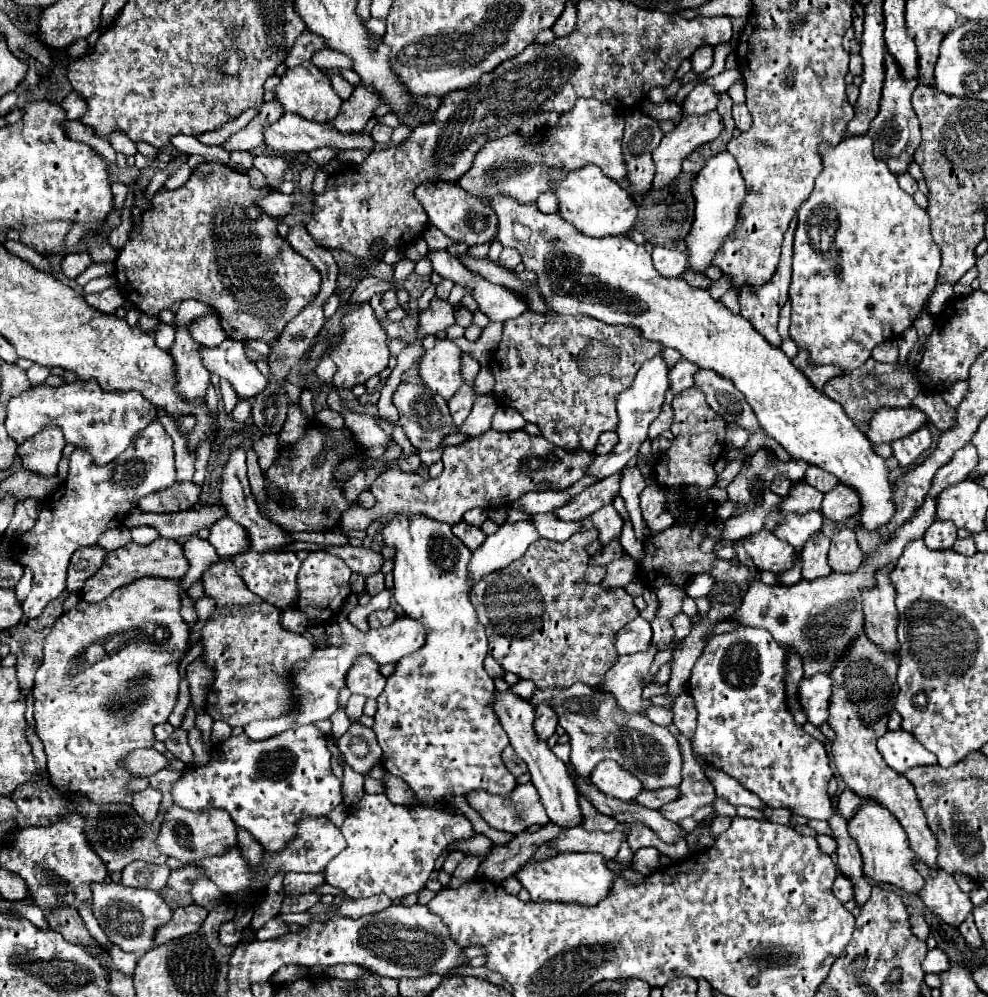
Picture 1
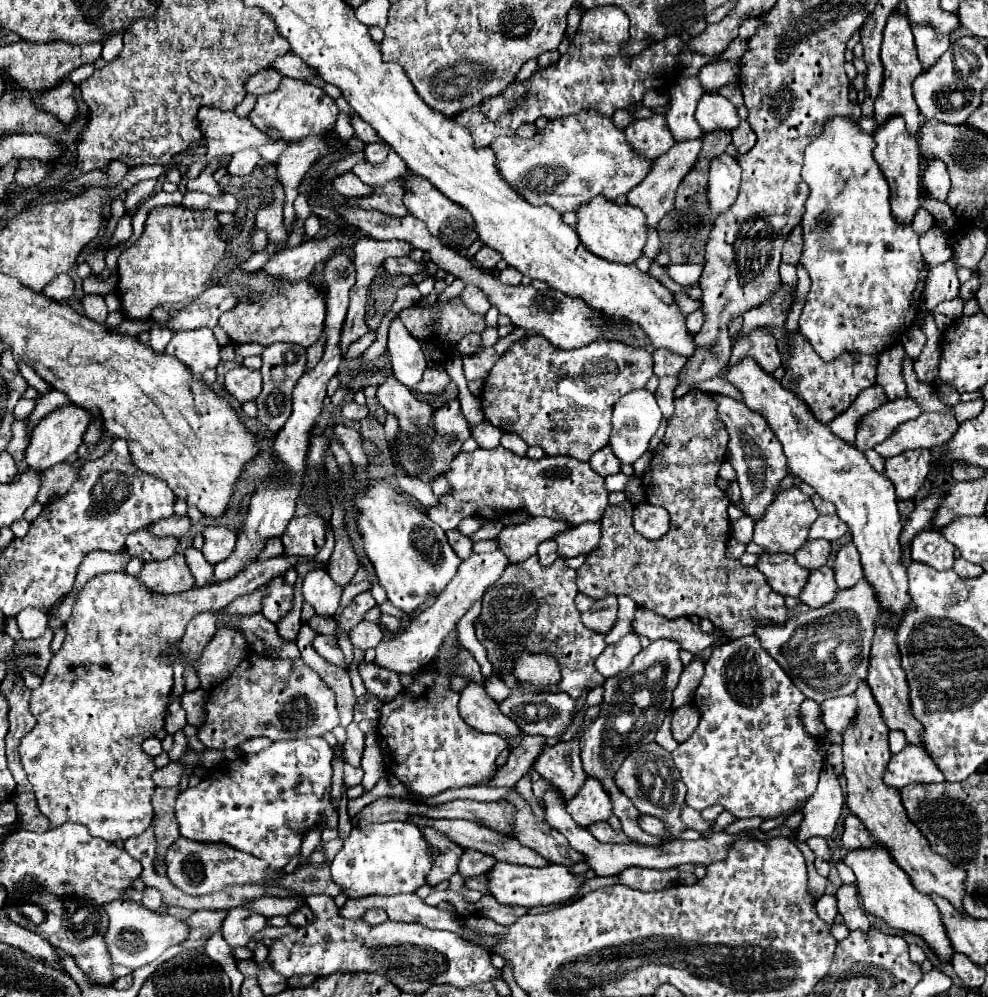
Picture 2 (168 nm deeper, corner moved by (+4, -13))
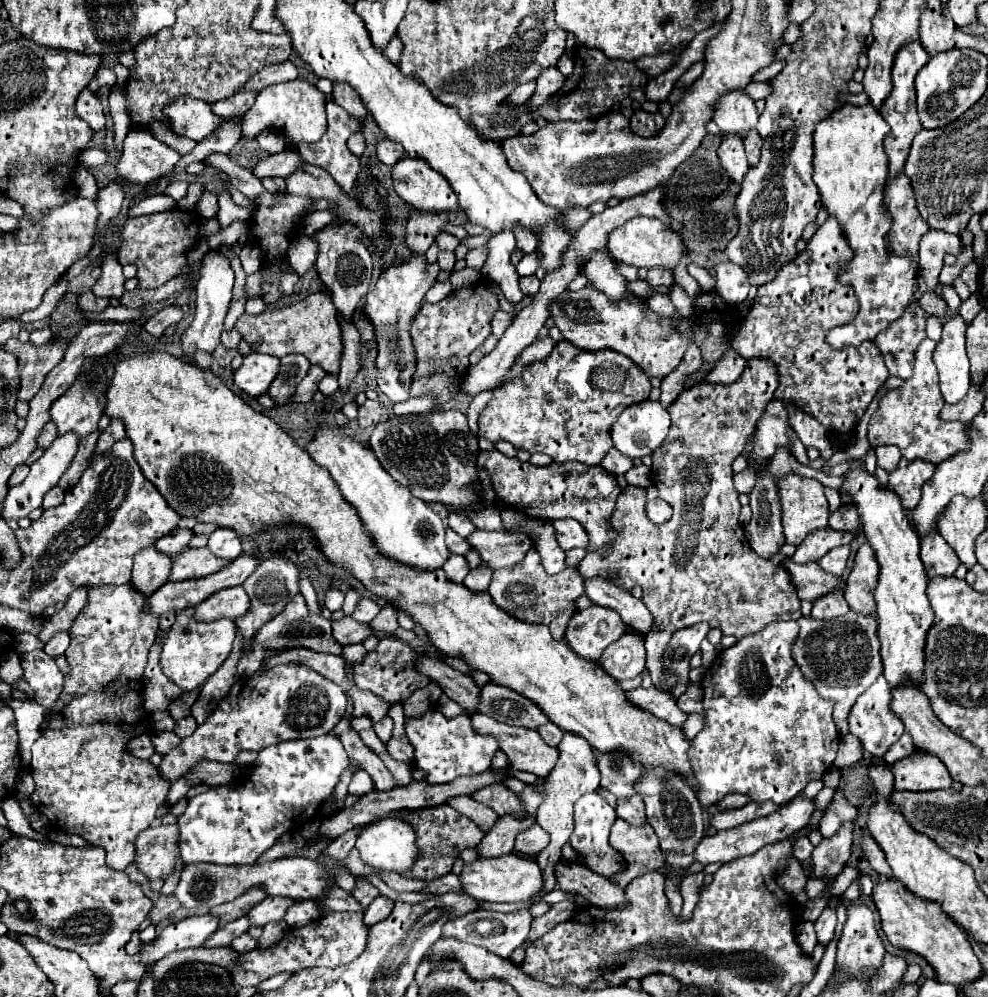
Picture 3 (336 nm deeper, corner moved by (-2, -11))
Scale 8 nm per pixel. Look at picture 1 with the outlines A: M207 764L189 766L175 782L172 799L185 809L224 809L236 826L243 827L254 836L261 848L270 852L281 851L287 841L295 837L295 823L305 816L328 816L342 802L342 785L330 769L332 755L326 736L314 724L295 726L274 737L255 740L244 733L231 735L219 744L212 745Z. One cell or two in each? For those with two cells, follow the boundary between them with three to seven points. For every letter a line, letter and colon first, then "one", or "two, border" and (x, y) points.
A: one

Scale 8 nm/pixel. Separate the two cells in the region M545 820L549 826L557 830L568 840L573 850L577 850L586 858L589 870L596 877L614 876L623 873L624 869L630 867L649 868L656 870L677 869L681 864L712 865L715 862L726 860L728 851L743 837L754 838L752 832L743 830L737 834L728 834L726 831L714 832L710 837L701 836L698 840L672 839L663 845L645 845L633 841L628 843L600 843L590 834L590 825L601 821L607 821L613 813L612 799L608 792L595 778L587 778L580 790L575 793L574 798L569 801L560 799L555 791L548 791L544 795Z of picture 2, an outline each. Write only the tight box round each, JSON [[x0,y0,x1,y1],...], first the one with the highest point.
[[565,778,613,829],[544,791,754,877]]

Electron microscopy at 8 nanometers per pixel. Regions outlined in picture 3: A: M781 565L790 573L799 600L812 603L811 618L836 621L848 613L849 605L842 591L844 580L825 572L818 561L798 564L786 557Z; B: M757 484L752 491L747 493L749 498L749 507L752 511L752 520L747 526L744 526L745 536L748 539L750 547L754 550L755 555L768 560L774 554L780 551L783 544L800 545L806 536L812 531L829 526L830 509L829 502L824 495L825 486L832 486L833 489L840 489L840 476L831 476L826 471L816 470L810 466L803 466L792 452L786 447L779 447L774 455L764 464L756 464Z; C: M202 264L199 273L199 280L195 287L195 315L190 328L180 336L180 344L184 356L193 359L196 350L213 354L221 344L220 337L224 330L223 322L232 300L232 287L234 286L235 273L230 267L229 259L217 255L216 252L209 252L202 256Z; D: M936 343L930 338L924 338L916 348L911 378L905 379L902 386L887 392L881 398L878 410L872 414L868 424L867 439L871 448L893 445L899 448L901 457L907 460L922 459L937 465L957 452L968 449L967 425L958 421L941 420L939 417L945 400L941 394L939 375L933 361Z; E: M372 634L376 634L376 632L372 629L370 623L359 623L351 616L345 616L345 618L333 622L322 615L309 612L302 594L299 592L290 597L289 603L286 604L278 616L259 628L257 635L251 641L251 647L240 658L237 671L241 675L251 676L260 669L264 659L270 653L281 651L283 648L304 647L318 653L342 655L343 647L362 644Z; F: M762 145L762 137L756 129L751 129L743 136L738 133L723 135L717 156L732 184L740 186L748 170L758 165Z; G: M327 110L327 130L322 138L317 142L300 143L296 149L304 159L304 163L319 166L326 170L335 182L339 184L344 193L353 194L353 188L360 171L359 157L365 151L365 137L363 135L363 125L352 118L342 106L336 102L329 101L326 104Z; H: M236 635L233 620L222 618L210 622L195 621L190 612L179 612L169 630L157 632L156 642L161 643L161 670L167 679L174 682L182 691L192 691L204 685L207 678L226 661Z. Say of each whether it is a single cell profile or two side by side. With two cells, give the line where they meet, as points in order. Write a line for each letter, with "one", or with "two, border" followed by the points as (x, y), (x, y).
A: two, border (841, 590), (830, 591), (811, 602)
B: two, border (824, 486), (817, 479), (802, 474), (786, 475), (777, 483), (780, 522), (785, 542)
C: one
D: one
E: two, border (331, 621), (331, 633), (343, 646)
F: two, border (742, 136), (747, 164), (750, 167)
G: two, border (361, 131), (356, 131), (346, 141), (346, 146), (358, 157)
H: one

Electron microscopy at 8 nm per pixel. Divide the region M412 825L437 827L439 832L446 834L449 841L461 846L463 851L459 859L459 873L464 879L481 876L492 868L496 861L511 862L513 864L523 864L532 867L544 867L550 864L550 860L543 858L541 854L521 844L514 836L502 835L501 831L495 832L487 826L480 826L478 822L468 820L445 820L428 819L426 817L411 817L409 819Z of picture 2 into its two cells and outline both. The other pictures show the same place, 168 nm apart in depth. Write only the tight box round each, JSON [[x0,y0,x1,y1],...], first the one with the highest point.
[[409,817,550,867],[459,849,496,879]]

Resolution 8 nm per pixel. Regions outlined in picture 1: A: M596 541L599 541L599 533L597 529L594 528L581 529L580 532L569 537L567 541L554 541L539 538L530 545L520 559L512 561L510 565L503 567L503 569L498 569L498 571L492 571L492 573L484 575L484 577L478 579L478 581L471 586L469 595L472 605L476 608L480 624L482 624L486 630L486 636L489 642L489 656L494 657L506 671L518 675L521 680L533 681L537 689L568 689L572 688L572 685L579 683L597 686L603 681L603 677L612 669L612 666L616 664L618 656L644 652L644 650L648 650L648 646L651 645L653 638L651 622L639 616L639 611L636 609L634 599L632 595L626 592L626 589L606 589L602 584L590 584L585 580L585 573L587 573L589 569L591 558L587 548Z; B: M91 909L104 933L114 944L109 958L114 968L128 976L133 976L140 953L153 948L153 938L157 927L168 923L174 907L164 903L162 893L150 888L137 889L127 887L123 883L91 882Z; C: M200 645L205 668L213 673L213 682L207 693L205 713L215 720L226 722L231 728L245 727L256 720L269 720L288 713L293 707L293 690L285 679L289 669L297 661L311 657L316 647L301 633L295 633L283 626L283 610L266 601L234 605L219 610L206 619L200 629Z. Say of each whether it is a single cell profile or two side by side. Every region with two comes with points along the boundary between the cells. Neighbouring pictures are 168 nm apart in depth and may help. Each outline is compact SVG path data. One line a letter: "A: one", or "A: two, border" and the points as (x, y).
A: two, border (639, 616), (630, 620), (615, 635), (613, 647), (619, 655)
B: two, border (114, 944), (117, 944), (125, 951), (139, 953)
C: one

